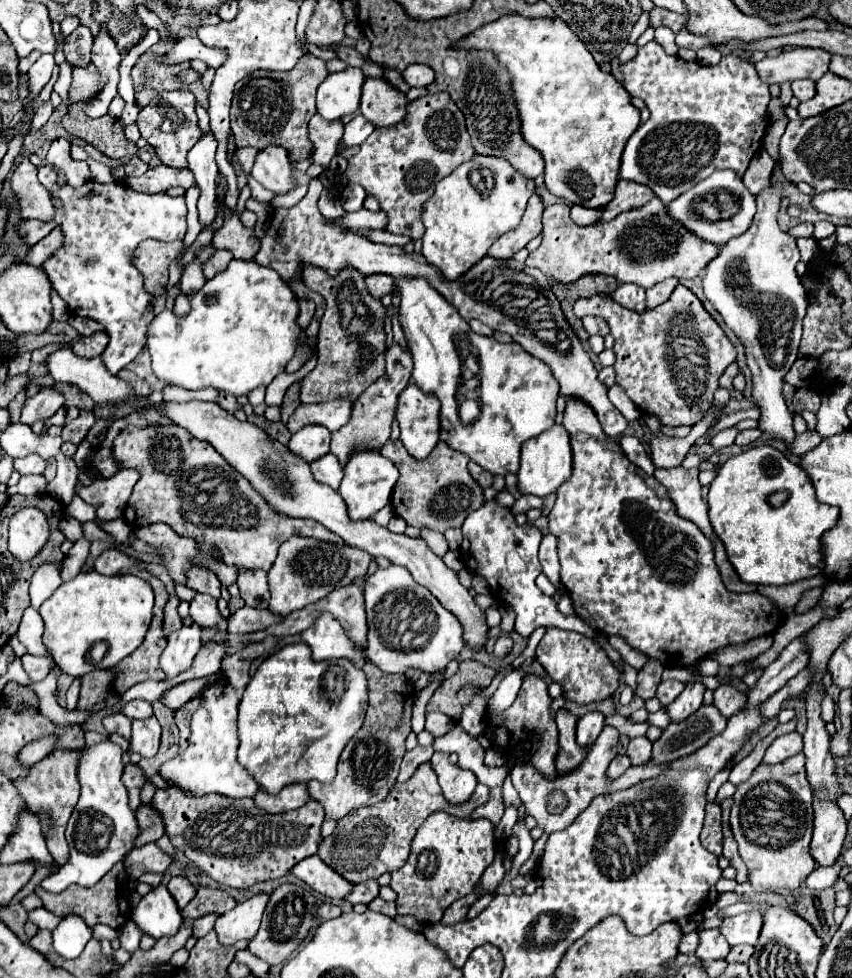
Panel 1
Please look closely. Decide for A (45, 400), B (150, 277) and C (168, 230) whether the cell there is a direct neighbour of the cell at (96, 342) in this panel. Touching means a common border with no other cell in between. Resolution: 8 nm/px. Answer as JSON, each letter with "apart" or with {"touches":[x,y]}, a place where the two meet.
{"A":"apart","B":"apart","C":{"touches":[107,343]}}

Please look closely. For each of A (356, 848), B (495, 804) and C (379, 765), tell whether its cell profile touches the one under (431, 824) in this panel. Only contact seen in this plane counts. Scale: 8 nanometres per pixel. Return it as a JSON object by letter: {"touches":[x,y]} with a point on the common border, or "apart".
{"A":{"touches":[419,827]},"B":{"touches":[483,817]},"C":"apart"}

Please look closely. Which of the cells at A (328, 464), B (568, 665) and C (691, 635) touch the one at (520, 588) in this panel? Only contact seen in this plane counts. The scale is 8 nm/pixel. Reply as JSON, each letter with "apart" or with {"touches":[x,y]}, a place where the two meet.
{"A":"apart","B":{"touches":[572,631]},"C":{"touches":[586,622]}}

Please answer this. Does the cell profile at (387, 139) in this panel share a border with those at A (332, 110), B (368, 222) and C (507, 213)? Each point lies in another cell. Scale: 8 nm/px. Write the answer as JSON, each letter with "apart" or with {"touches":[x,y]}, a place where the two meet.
{"A":"apart","B":{"touches":[386,218]},"C":{"touches":[433,192]}}

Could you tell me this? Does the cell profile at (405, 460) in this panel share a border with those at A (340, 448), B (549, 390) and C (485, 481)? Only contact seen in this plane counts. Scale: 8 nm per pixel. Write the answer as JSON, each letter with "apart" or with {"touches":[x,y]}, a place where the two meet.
{"A":{"touches":[385,443]},"B":{"touches":[455,449]},"C":{"touches":[473,477]}}

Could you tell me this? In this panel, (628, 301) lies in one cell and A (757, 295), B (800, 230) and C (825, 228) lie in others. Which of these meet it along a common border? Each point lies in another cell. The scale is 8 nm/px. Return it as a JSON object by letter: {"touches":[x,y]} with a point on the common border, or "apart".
{"A":"apart","B":"apart","C":"apart"}

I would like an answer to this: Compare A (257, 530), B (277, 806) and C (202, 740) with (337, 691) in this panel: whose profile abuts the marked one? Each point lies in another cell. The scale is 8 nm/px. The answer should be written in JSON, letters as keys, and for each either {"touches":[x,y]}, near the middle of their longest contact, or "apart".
{"A":"apart","B":{"touches":[282,788]},"C":{"touches":[238,748]}}

